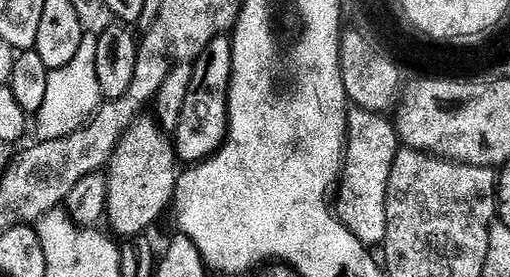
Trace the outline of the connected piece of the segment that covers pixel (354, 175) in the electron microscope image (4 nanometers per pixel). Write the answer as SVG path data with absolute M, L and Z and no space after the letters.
M362 114L359 120L353 121L350 128L350 139L348 142L347 158L344 165L344 177L340 188L340 212L350 212L354 194L362 196L362 200L370 198L372 202L366 200L368 212L372 212L372 204L376 200L386 200L389 192L390 175L392 174L394 160L400 151L400 137L398 129L389 119L378 114Z

